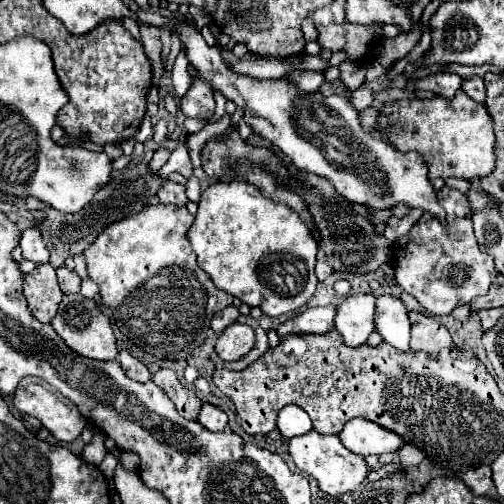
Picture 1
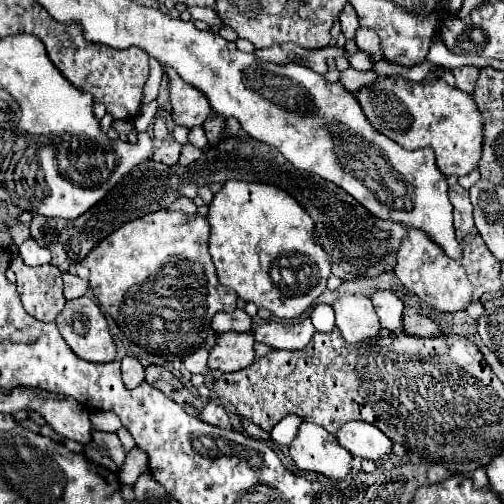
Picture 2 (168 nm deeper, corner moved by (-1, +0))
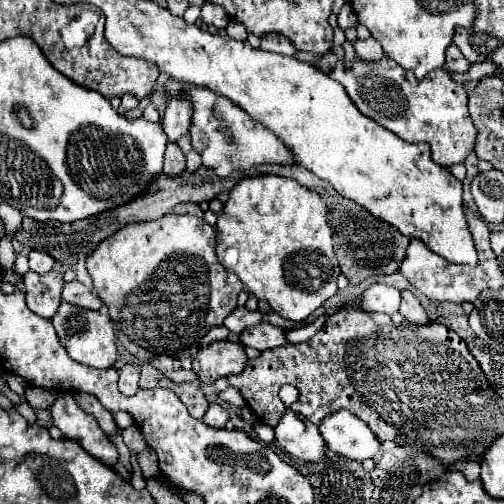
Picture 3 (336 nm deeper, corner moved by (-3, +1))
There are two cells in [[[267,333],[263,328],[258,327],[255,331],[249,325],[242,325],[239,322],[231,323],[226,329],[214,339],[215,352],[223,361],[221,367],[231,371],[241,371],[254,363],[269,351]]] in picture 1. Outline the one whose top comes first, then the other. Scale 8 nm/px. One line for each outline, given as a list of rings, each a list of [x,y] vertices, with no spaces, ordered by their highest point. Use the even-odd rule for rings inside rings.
[[[231,323],[214,339],[215,352],[223,362],[239,361],[255,345],[255,332],[249,325]]]
[[[258,327],[255,331],[255,345],[254,348],[249,351],[249,353],[245,356],[239,359],[239,361],[229,361],[229,362],[223,362],[221,367],[230,369],[231,371],[241,371],[243,369],[246,369],[246,367],[254,363],[259,357],[262,357],[267,351],[269,351],[269,343],[268,343],[268,337],[267,333],[263,328]]]

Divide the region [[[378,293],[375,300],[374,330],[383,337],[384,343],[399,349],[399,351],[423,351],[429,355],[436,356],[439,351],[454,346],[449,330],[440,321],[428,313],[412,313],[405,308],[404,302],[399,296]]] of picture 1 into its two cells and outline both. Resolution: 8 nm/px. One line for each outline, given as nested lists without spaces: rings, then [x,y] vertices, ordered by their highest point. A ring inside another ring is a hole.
[[[378,293],[375,300],[374,330],[383,337],[384,343],[399,349],[412,351],[410,347],[411,323],[408,310],[399,296]]]
[[[408,312],[408,316],[411,323],[411,350],[436,356],[442,349],[454,346],[449,330],[436,317],[422,312]]]

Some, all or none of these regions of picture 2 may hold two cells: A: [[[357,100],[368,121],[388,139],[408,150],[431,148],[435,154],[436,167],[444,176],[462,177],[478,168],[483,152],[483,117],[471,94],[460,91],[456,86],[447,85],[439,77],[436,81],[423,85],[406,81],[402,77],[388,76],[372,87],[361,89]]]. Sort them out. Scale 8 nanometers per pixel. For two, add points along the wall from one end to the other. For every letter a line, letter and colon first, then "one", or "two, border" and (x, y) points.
A: one

